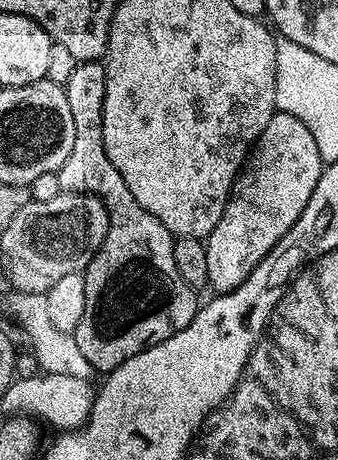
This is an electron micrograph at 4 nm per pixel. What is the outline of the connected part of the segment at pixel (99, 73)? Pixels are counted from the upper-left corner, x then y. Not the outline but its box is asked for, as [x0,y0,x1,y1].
[58,61,200,372]

